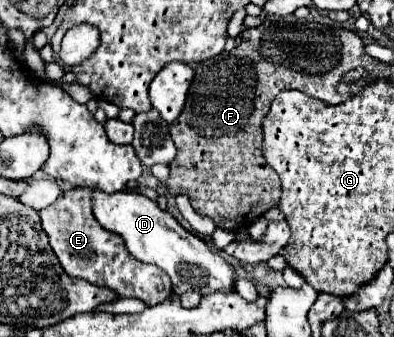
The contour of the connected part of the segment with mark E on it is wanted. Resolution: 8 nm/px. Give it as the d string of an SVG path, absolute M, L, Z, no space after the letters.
M73 187L57 199L57 203L39 211L43 231L55 251L61 267L69 277L85 279L97 287L107 287L119 297L133 297L147 307L163 303L171 295L171 281L157 265L145 265L129 255L123 239L105 231L91 213L91 191L87 187Z

